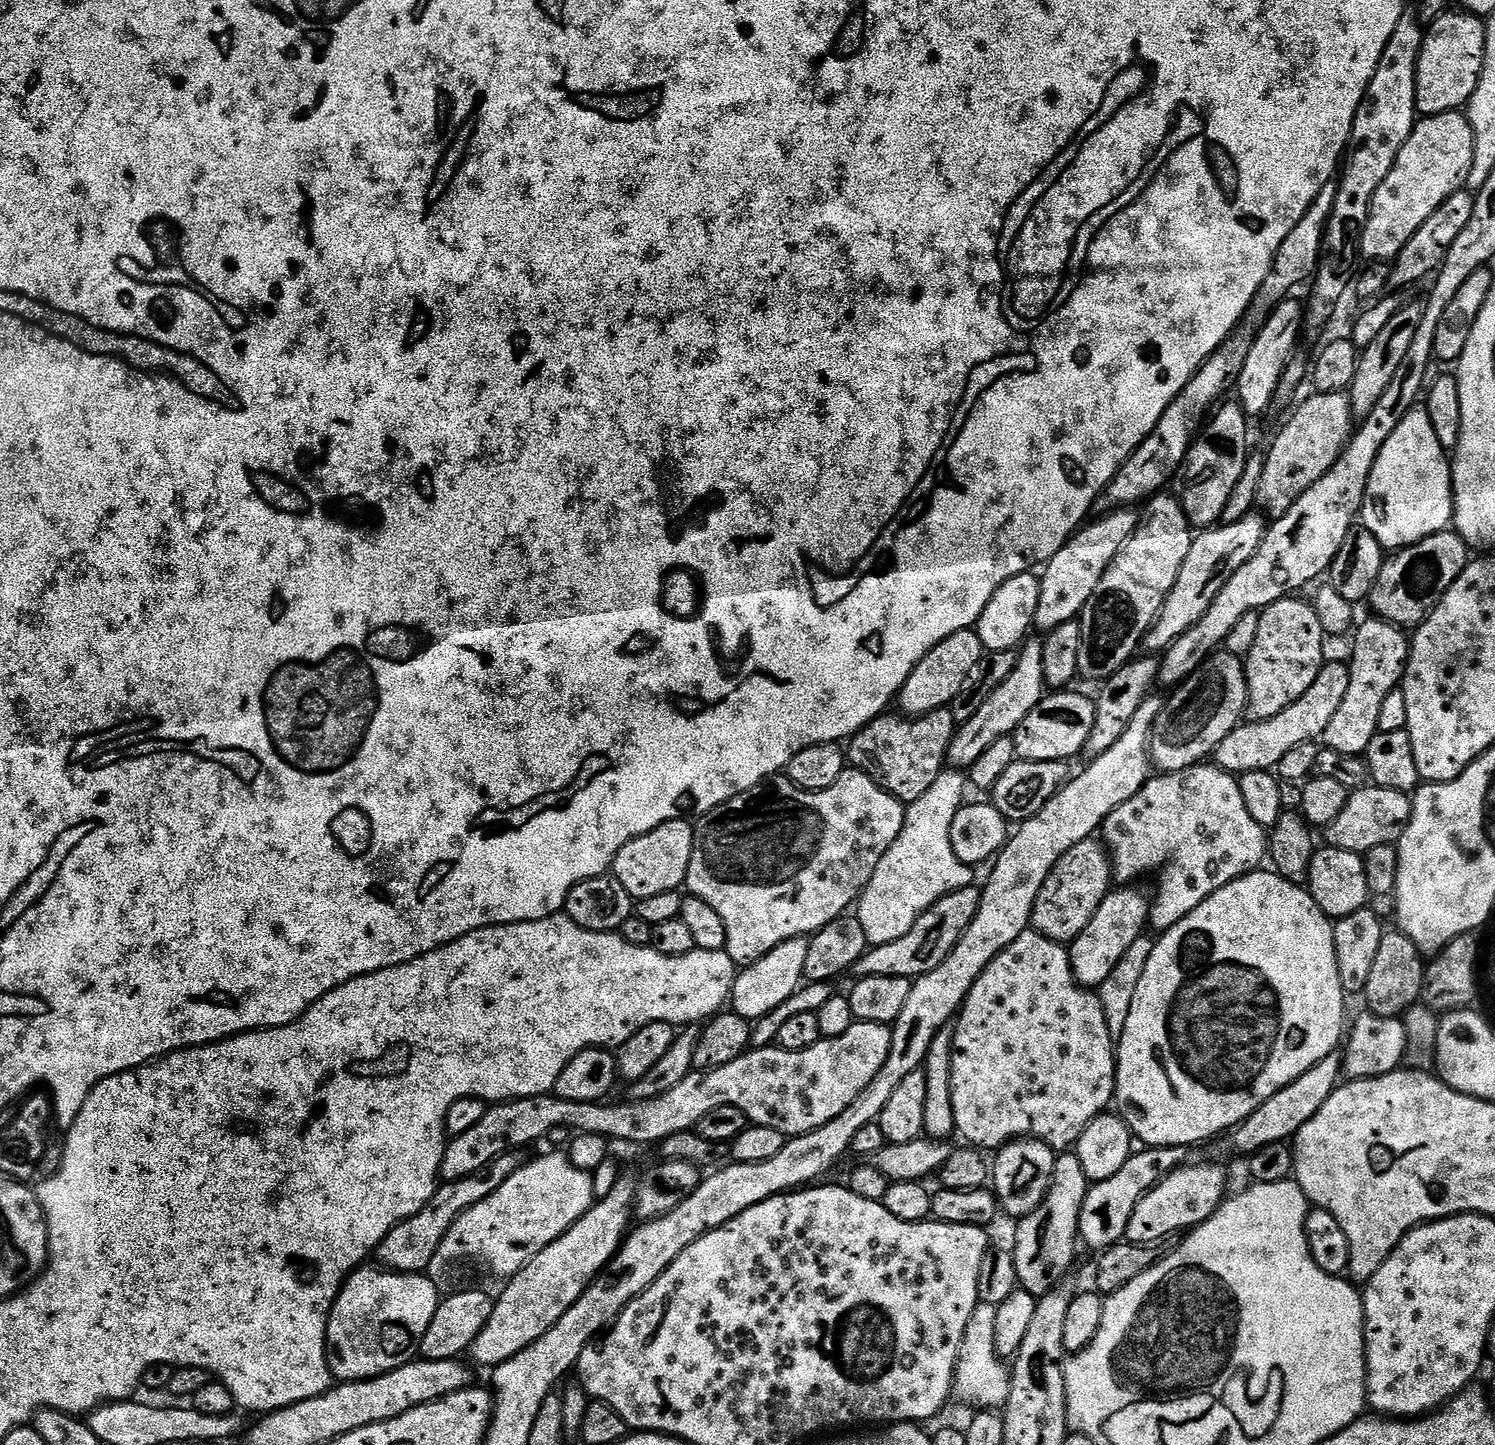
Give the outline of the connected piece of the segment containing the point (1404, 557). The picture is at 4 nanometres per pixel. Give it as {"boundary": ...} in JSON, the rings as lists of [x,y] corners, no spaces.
{"boundary":[[[1445,530],[1412,544],[1409,548],[1393,551],[1378,570],[1370,605],[1377,617],[1397,626],[1419,626],[1432,613],[1436,603],[1450,590],[1450,586],[1462,574],[1470,559],[1470,549],[1455,530]]]}

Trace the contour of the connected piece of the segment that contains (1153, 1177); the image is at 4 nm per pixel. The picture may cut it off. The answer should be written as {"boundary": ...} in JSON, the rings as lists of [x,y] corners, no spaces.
{"boundary":[[[1145,1147],[1143,1150],[1133,1151],[1126,1166],[1122,1166],[1122,1170],[1114,1174],[1114,1178],[1095,1181],[1088,1189],[1080,1211],[1079,1239],[1083,1247],[1085,1244],[1088,1248],[1103,1250],[1121,1243],[1124,1240],[1124,1231],[1130,1222],[1130,1214],[1134,1214],[1136,1209],[1136,1203],[1169,1172],[1193,1163],[1194,1156],[1190,1153],[1188,1148]]]}

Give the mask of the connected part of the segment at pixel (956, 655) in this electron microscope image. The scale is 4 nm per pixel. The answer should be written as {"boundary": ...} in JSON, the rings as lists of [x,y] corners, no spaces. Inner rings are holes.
{"boundary":[[[975,630],[950,634],[950,638],[934,646],[934,650],[930,650],[930,654],[926,654],[922,662],[918,662],[910,678],[906,678],[898,697],[898,705],[900,704],[901,708],[899,711],[905,717],[915,718],[930,714],[939,708],[948,708],[952,699],[962,690],[962,686],[966,686],[966,678],[970,678],[970,670],[978,666],[984,653],[984,647]]]}

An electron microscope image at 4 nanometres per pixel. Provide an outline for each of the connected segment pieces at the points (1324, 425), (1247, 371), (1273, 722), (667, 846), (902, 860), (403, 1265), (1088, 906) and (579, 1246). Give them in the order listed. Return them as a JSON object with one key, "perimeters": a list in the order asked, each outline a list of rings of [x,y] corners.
{"perimeters":[[[[1316,392],[1311,395],[1293,410],[1292,417],[1281,426],[1280,433],[1273,438],[1264,456],[1264,469],[1256,487],[1255,507],[1269,521],[1282,518],[1282,514],[1294,506],[1306,489],[1328,473],[1348,443],[1348,426],[1354,418],[1347,395],[1342,392]]],[[[1289,298],[1283,300],[1273,312],[1267,313],[1264,325],[1260,328],[1260,333],[1252,336],[1250,354],[1246,354],[1246,363],[1242,365],[1242,374],[1238,374],[1234,385],[1235,399],[1245,416],[1255,418],[1263,414],[1269,406],[1272,398],[1277,394],[1280,385],[1280,378],[1284,373],[1284,368],[1294,355],[1292,346],[1296,342],[1296,334],[1302,326],[1302,304]]],[[[1325,663],[1320,669],[1318,678],[1302,698],[1298,698],[1282,714],[1274,714],[1274,718],[1266,718],[1259,722],[1241,722],[1222,742],[1214,753],[1215,767],[1224,772],[1243,774],[1246,772],[1272,772],[1282,762],[1282,757],[1294,746],[1311,744],[1319,741],[1324,735],[1326,726],[1330,726],[1330,718],[1334,718],[1338,706],[1342,706],[1342,698],[1346,698],[1346,689],[1350,682],[1347,663]]],[[[687,819],[668,820],[662,826],[626,842],[614,858],[611,875],[626,886],[626,894],[630,894],[636,902],[651,898],[654,894],[677,891],[688,879],[695,833],[695,827]]],[[[948,768],[941,772],[921,798],[907,805],[902,833],[898,834],[878,862],[877,869],[871,874],[870,882],[856,903],[854,914],[861,922],[871,947],[877,948],[902,938],[926,909],[941,897],[975,883],[975,871],[956,858],[950,842],[950,828],[965,803],[966,790],[968,783],[965,773]]],[[[519,1151],[507,1152],[504,1156],[496,1156],[494,1162],[490,1162],[473,1176],[441,1183],[437,1187],[436,1193],[430,1198],[430,1202],[426,1202],[426,1206],[422,1210],[418,1210],[418,1214],[406,1218],[401,1224],[394,1225],[390,1234],[386,1234],[386,1238],[382,1238],[382,1242],[376,1247],[374,1253],[375,1259],[380,1259],[381,1261],[377,1261],[390,1272],[427,1273],[442,1238],[446,1238],[453,1222],[467,1208],[482,1202],[482,1198],[494,1194],[494,1190],[498,1190],[498,1186],[502,1186],[502,1182],[506,1182],[506,1178],[510,1178],[510,1174],[514,1174],[520,1169],[522,1163],[520,1156]]],[[[1096,838],[1078,842],[1078,846],[1074,846],[1066,854],[1062,854],[1062,858],[1056,863],[1054,870],[1046,878],[1046,882],[1034,902],[1031,927],[1046,938],[1057,942],[1075,940],[1078,934],[1082,934],[1082,930],[1086,930],[1090,918],[1094,918],[1098,906],[1103,902],[1104,897],[1108,895],[1113,884],[1112,862],[1108,858],[1107,847]]],[[[620,1179],[614,1186],[614,1190],[610,1190],[610,1194],[599,1197],[593,1203],[592,1209],[578,1222],[574,1222],[574,1226],[570,1226],[566,1234],[550,1242],[546,1250],[537,1254],[518,1275],[511,1277],[505,1283],[508,1285],[505,1286],[504,1293],[500,1297],[498,1295],[495,1297],[490,1322],[482,1326],[482,1334],[478,1334],[478,1338],[474,1338],[472,1343],[470,1357],[472,1356],[473,1365],[481,1364],[485,1370],[491,1370],[502,1362],[514,1358],[514,1354],[526,1350],[530,1342],[542,1338],[542,1334],[546,1334],[546,1330],[550,1330],[550,1326],[554,1326],[554,1322],[558,1322],[558,1318],[562,1318],[562,1314],[566,1314],[566,1310],[570,1310],[570,1306],[574,1306],[578,1298],[582,1298],[582,1294],[591,1286],[593,1280],[607,1269],[609,1260],[616,1257],[620,1245],[624,1243],[630,1231],[630,1225],[633,1223],[631,1220],[634,1220],[636,1186],[635,1179]]]]}

